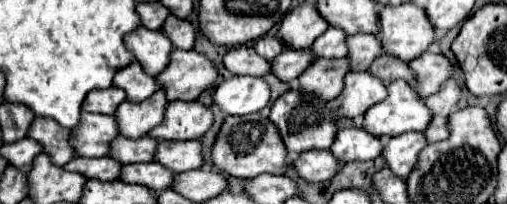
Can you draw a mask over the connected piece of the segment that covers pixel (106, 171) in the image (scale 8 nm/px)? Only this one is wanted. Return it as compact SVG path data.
M76 157L70 159L62 169L74 171L84 175L86 179L102 179L102 181L114 181L120 175L122 165L116 163L110 157L100 157L100 159L88 159L88 157Z

